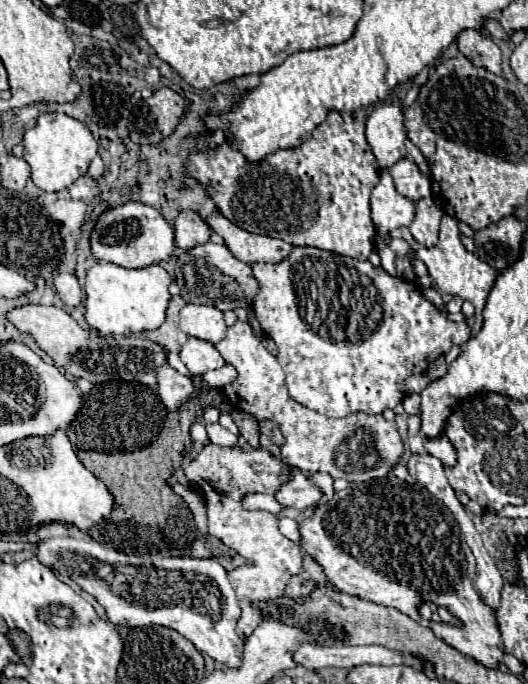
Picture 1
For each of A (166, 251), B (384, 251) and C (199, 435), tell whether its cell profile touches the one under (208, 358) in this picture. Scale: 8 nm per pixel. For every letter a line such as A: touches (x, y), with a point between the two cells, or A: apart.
A: apart
B: apart
C: apart

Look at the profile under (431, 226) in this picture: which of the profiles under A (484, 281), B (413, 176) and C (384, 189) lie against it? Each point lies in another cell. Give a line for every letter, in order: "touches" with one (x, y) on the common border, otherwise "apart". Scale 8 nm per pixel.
A: touches (420, 242)
B: touches (423, 198)
C: touches (413, 215)

